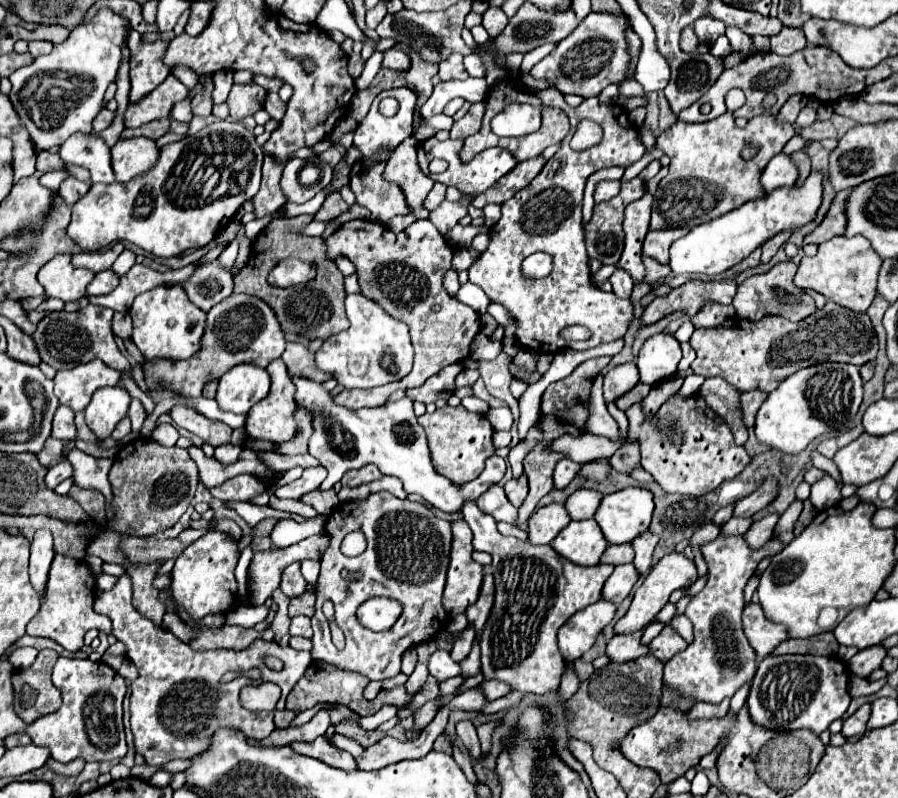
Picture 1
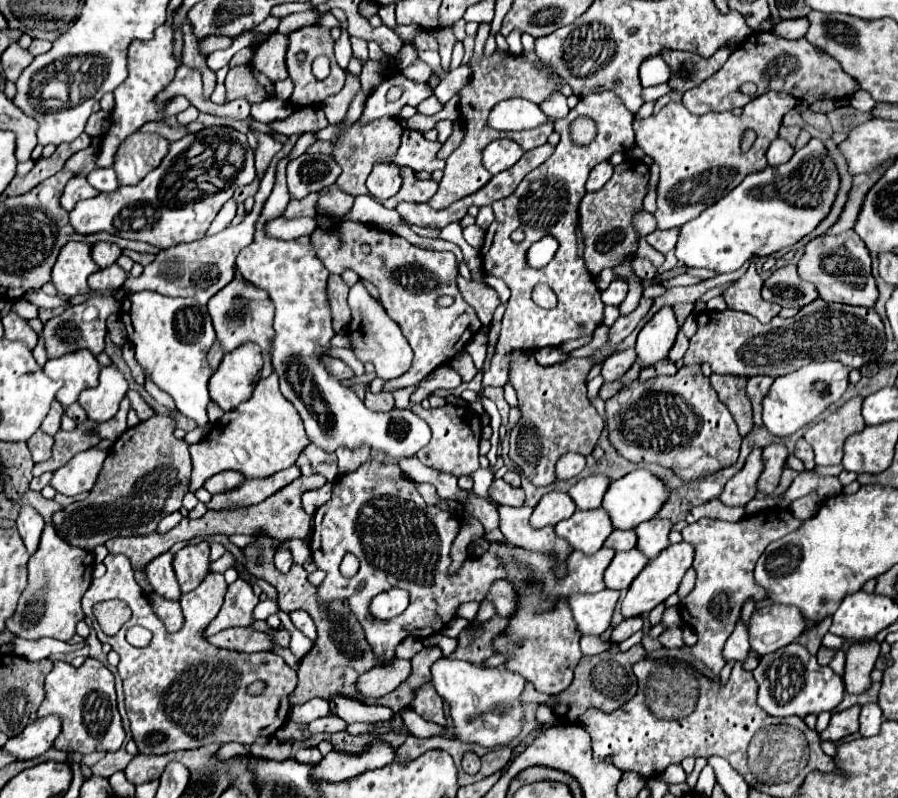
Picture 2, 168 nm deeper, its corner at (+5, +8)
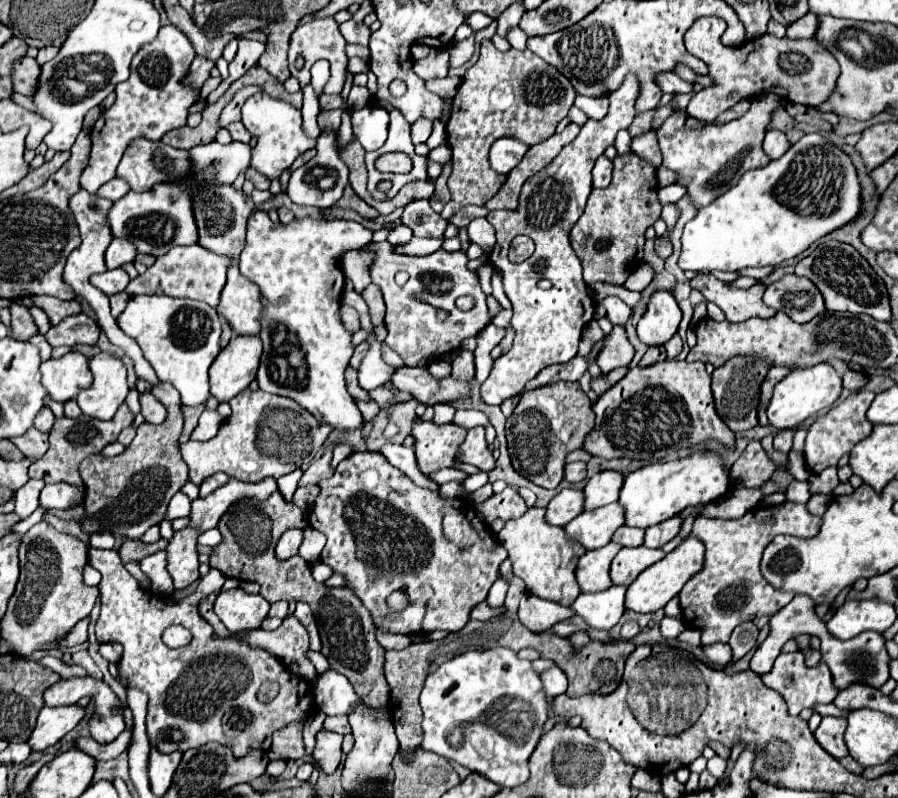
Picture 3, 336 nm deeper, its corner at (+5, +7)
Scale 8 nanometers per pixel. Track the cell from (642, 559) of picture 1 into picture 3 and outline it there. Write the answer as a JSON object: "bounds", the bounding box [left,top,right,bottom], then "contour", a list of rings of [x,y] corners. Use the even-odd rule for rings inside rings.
{"bounds":[644,516,684,548],"contour":[[[674,516],[670,520],[666,520],[666,522],[660,522],[656,526],[646,528],[644,546],[648,546],[648,548],[662,548],[666,542],[670,542],[680,532],[682,520],[684,520],[682,516]]]}

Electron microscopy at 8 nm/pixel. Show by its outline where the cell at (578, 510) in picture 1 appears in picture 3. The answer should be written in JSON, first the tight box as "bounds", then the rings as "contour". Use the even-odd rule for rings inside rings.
{"bounds":[584,470,624,510],"contour":[[[604,470],[604,472],[594,474],[584,488],[586,510],[594,510],[610,502],[616,502],[622,482],[624,482],[624,474],[616,470]]]}

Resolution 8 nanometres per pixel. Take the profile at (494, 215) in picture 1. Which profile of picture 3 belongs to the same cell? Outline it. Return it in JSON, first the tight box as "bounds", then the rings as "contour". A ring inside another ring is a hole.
{"bounds":[468,218,496,254],"contour":[[[476,218],[470,222],[468,226],[468,236],[474,244],[478,244],[486,254],[490,254],[490,250],[496,244],[496,236],[494,236],[494,228],[486,218]]]}

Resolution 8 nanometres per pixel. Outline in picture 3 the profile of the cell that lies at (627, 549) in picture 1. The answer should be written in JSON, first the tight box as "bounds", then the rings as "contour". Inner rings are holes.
{"bounds":[614,526,644,546],"contour":[[[622,526],[614,534],[614,542],[622,544],[622,546],[642,546],[642,542],[644,542],[644,530],[642,528]]]}

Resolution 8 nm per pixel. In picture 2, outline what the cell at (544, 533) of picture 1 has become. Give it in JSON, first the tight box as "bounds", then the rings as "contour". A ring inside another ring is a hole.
{"bounds":[530,491,576,529],"contour":[[[552,491],[552,493],[546,493],[538,501],[538,505],[534,507],[534,513],[530,517],[530,525],[534,529],[546,527],[546,525],[556,525],[558,521],[568,519],[574,511],[576,511],[576,505],[568,493]]]}

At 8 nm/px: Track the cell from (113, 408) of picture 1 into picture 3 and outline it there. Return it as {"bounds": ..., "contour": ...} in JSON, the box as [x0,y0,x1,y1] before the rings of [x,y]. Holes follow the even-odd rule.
{"bounds":[76,352,130,420],"contour":[[[98,352],[90,358],[90,370],[94,382],[76,396],[78,406],[86,416],[110,420],[130,390],[126,382],[126,366],[120,358],[108,352]]]}

